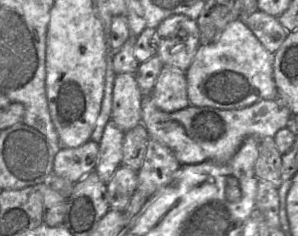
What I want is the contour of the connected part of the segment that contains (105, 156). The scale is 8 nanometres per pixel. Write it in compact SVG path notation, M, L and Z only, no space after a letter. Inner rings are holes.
M111 119L99 142L99 156L95 171L99 178L108 183L115 171L122 165L125 132Z

